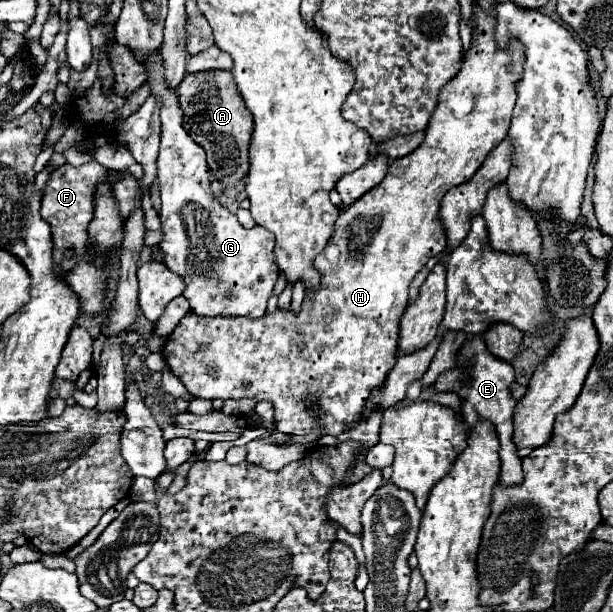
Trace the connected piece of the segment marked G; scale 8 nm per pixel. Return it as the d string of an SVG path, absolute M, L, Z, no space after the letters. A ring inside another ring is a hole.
M160 48L150 52L144 58L144 66L148 72L148 84L152 96L160 100L160 120L162 120L162 136L160 136L160 152L156 160L158 168L158 184L162 194L160 222L164 230L164 238L160 242L160 250L164 250L164 264L182 276L186 282L184 296L188 298L192 312L198 316L216 316L216 314L238 314L248 318L260 318L266 312L268 296L276 284L278 268L272 258L274 238L262 226L244 228L228 208L224 208L210 190L210 174L206 166L204 150L186 134L182 126L182 110L178 102L176 90L166 84L166 68ZM188 224L210 226L210 258L206 268L196 262L194 248L188 236Z

